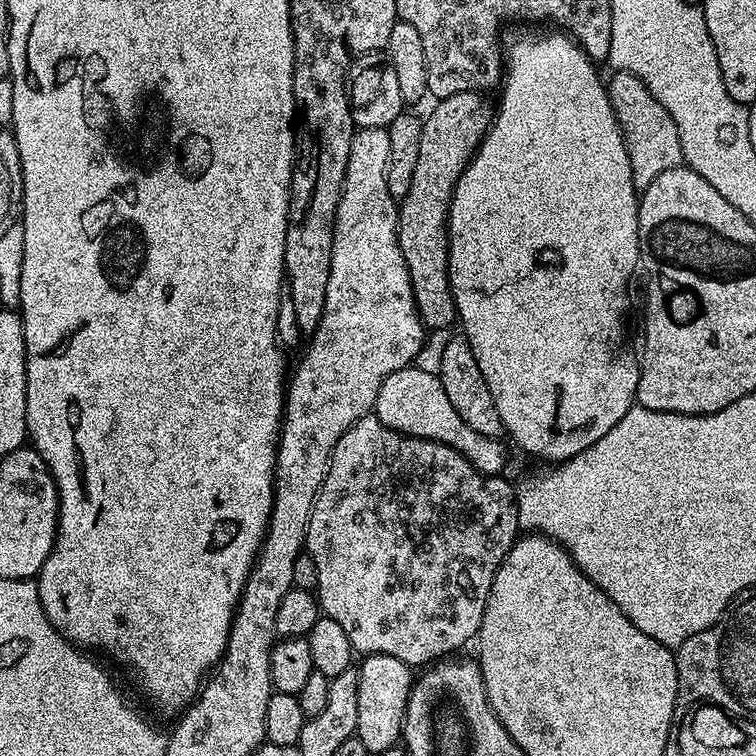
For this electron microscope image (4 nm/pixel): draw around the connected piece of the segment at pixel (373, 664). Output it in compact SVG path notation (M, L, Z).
M390 654L365 655L361 660L364 661L361 664L359 661L358 664L358 722L356 723L355 736L362 742L362 746L366 746L368 753L384 752L384 754L388 754L401 743L404 734L404 718L408 698L412 693L414 672L409 664L398 658L390 658Z

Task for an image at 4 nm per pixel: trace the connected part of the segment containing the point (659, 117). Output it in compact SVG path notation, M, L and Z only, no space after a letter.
M552 30L549 36L524 36L521 40L516 40L512 45L506 48L506 71L502 76L502 89L504 88L504 97L500 100L500 109L497 107L494 112L494 119L488 132L481 140L479 148L476 149L476 155L469 160L464 168L464 173L458 178L458 182L452 191L452 201L448 207L448 281L452 287L452 297L456 300L456 314L459 327L462 329L462 335L467 340L468 345L474 350L474 358L478 358L478 370L482 370L482 378L486 378L486 386L490 390L490 398L494 398L494 407L498 409L498 418L502 418L502 426L506 436L509 436L518 447L524 452L529 452L532 456L541 456L544 460L556 460L552 462L563 462L569 460L572 456L582 454L590 446L594 446L598 430L603 430L614 426L636 404L636 391L638 390L638 378L640 377L640 360L632 352L624 349L624 315L628 312L628 283L632 280L632 275L638 272L640 263L640 235L638 234L638 210L640 201L638 199L638 190L650 186L658 174L666 174L666 170L678 168L684 164L684 155L682 154L682 142L678 138L678 126L674 126L674 118L650 94L650 90L642 83L637 76L629 72L619 70L613 71L612 77L608 80L608 92L604 89L604 84L600 81L600 76L596 73L597 65L584 52L584 49L572 39L571 36L560 30Z

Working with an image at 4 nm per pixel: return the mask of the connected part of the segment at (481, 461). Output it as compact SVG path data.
M409 366L390 374L386 382L378 390L378 398L374 415L387 428L400 432L404 436L416 436L419 440L436 440L439 444L458 450L484 476L498 476L505 470L504 463L508 456L504 453L501 442L495 436L478 434L476 430L462 422L458 410L454 410L450 398L446 398L446 390L442 386L439 375Z

